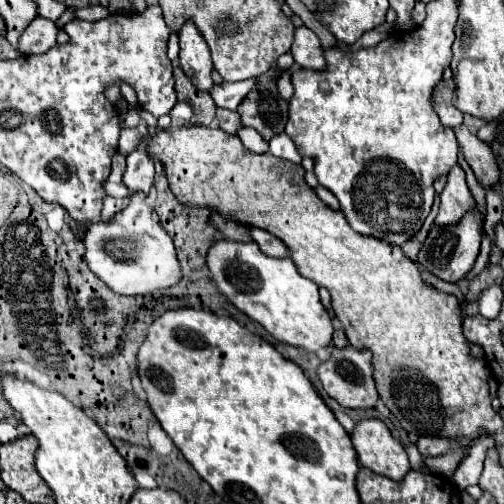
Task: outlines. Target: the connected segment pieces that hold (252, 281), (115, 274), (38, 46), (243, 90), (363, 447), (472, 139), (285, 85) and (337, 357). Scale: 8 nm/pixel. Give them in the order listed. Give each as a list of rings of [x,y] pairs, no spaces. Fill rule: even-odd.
[[[221,240],[211,246],[207,266],[219,292],[251,320],[261,324],[275,340],[305,352],[317,352],[323,346],[331,346],[335,328],[329,312],[319,300],[317,284],[303,278],[291,258],[269,258],[255,242]]]
[[[133,192],[129,206],[119,212],[111,222],[91,224],[85,234],[85,258],[95,276],[99,276],[115,294],[141,296],[159,288],[175,286],[181,280],[173,240],[153,218],[153,208],[145,202],[145,192]]]
[[[37,16],[21,34],[19,38],[19,52],[21,54],[43,54],[49,48],[53,48],[57,44],[57,32],[59,28],[55,26],[55,22]]]
[[[241,80],[241,82],[221,82],[221,84],[213,84],[211,92],[213,94],[213,102],[219,108],[229,108],[229,110],[237,110],[237,106],[243,102],[243,98],[249,94],[249,90],[253,88],[253,80]]]
[[[361,420],[351,434],[361,466],[391,480],[403,480],[411,470],[407,452],[381,420]]]
[[[457,126],[455,136],[459,140],[459,148],[465,154],[467,164],[473,168],[479,184],[483,188],[495,188],[501,178],[501,170],[497,166],[497,158],[489,144],[481,142],[475,134],[467,130],[467,126]]]
[[[292,69],[284,71],[277,81],[277,91],[279,96],[284,100],[289,101],[294,93],[293,86],[291,84],[291,72]]]
[[[347,346],[341,350],[333,348],[333,356],[319,366],[319,378],[323,382],[325,392],[345,408],[353,408],[353,410],[373,408],[379,396],[373,380],[371,358],[373,356],[369,354],[369,350],[355,350],[353,346]]]

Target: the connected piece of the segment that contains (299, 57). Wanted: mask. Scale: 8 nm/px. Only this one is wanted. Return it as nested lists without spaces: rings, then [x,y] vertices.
[[[307,26],[295,30],[295,42],[291,46],[291,54],[295,62],[303,68],[311,70],[325,70],[325,56],[319,38]]]

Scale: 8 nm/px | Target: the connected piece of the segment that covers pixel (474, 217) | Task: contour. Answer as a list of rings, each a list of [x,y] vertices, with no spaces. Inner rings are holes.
[[[475,208],[457,226],[433,226],[421,246],[421,252],[417,254],[417,262],[433,276],[455,284],[463,280],[473,268],[475,258],[479,254],[479,244],[481,244],[481,216]]]

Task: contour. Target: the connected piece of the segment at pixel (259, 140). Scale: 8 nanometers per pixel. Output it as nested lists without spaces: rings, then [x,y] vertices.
[[[241,128],[241,132],[237,134],[243,142],[243,146],[249,150],[249,152],[257,152],[257,154],[263,154],[269,150],[269,144],[263,140],[263,136],[259,132],[253,132],[253,128]]]

